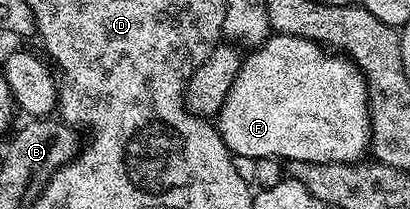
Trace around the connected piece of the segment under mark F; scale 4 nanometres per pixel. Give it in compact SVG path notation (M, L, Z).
M279 33L266 38L263 45L245 54L240 71L228 91L228 99L224 99L224 107L217 115L216 128L222 136L222 141L230 148L234 157L276 157L283 162L311 161L312 163L348 163L361 161L370 149L370 102L366 100L366 80L362 78L362 70L355 67L354 62L335 55L331 50L321 46L316 41L309 41L306 37L293 37Z

